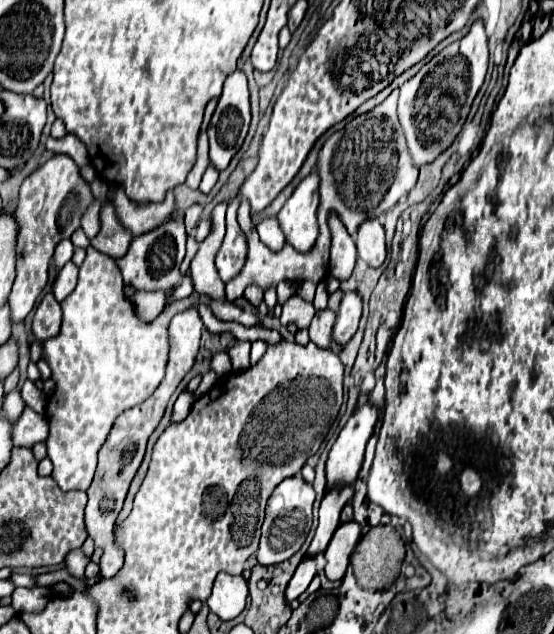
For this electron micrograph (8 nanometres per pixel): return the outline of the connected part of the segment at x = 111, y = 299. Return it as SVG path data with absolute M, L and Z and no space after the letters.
M91 246L87 248L87 258L79 268L77 288L61 304L61 332L43 342L43 358L49 362L57 384L45 412L49 420L47 456L53 462L51 476L61 490L89 488L97 452L115 418L123 410L149 398L165 376L169 320L177 312L187 310L197 302L209 304L209 300L209 296L193 294L165 308L151 324L143 324L135 316L133 304L123 294L123 282L115 260Z

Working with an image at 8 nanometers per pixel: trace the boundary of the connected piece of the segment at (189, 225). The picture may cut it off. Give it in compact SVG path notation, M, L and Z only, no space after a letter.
M195 204L195 206L191 206L191 208L185 210L183 220L185 220L185 230L187 230L187 234L191 234L191 232L195 230L195 226L197 226L197 222L199 222L201 210L203 210L203 208L201 208L199 204Z

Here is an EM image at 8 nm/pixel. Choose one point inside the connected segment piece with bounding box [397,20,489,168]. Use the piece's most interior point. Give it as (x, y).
(433, 106)

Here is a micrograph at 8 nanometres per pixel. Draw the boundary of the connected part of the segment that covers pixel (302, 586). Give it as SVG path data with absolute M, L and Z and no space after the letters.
M305 556L305 558L301 560L301 564L297 566L297 570L295 570L295 574L293 574L293 578L291 578L289 586L287 586L287 602L293 604L293 602L307 590L307 586L311 584L315 572L317 572L317 568L315 568L315 558Z

